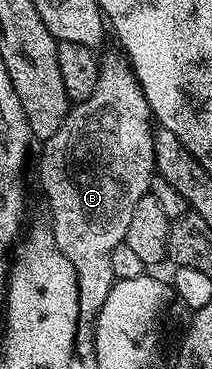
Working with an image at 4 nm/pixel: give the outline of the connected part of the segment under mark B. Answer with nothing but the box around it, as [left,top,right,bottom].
[40,55,156,319]

